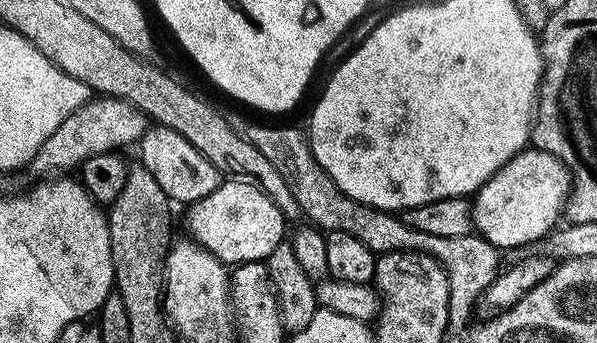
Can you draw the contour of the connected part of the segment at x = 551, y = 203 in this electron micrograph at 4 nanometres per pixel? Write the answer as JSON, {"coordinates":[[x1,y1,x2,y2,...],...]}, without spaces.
{"coordinates":[[528,146,501,165,501,169,475,192,471,204,474,230,498,249,527,247,538,239,539,242,546,240,560,222,570,191,571,174,566,165,557,161,553,153]]}

